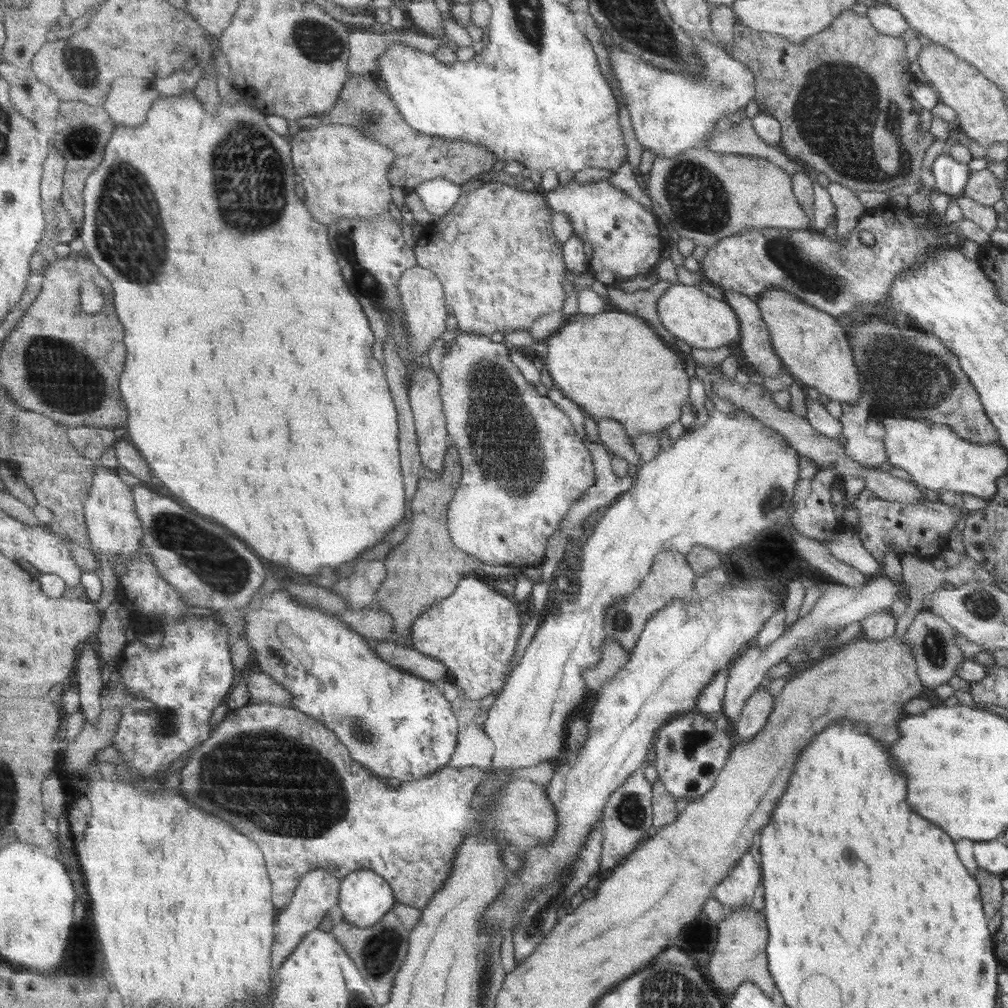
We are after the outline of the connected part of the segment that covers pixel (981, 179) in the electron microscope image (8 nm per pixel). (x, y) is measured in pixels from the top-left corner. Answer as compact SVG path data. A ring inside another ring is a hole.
M983 168L978 171L970 171L969 178L963 186L963 197L970 198L981 206L992 207L1001 199L1002 186L995 180L991 171Z

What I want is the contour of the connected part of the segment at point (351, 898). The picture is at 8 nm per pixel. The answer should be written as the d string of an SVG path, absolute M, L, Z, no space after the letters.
M361 869L351 872L342 879L342 891L339 896L339 907L343 908L343 918L363 928L377 924L391 909L397 900L394 889L378 872Z

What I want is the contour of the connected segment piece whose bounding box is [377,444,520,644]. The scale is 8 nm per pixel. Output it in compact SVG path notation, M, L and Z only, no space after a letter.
M457 445L448 448L446 466L439 480L421 479L418 482L418 494L412 501L412 523L407 536L401 544L392 548L386 555L384 563L388 575L378 592L378 609L389 612L395 620L395 632L405 638L409 644L411 627L433 603L451 596L459 586L459 581L473 572L483 570L485 574L503 579L507 574L517 574L518 567L490 565L479 558L460 550L450 536L448 528L448 509L454 501L455 492L461 485L463 477L462 456Z

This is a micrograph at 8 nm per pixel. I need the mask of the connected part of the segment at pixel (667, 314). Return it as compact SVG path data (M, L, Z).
M672 284L660 298L657 308L665 328L681 343L690 347L705 350L727 347L737 334L741 334L741 325L737 324L736 314L731 312L730 305L711 298L695 286Z

